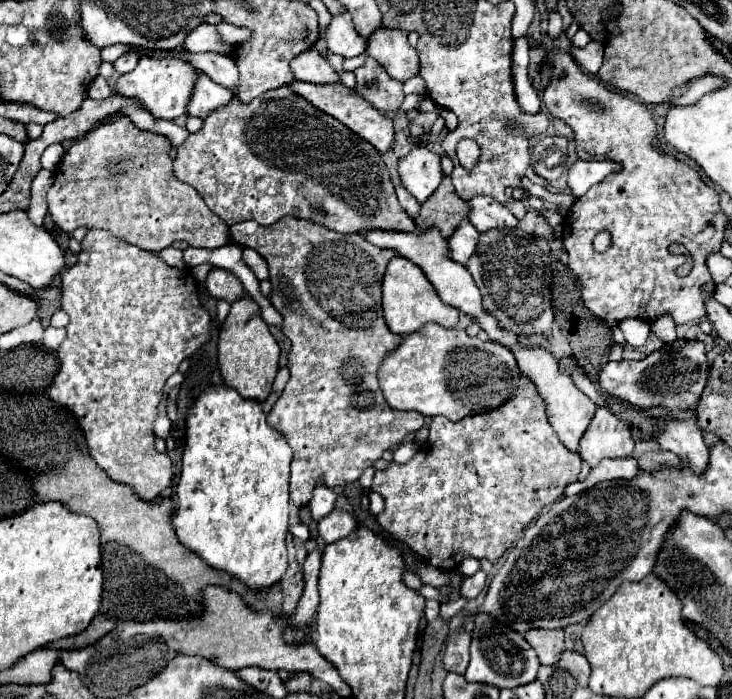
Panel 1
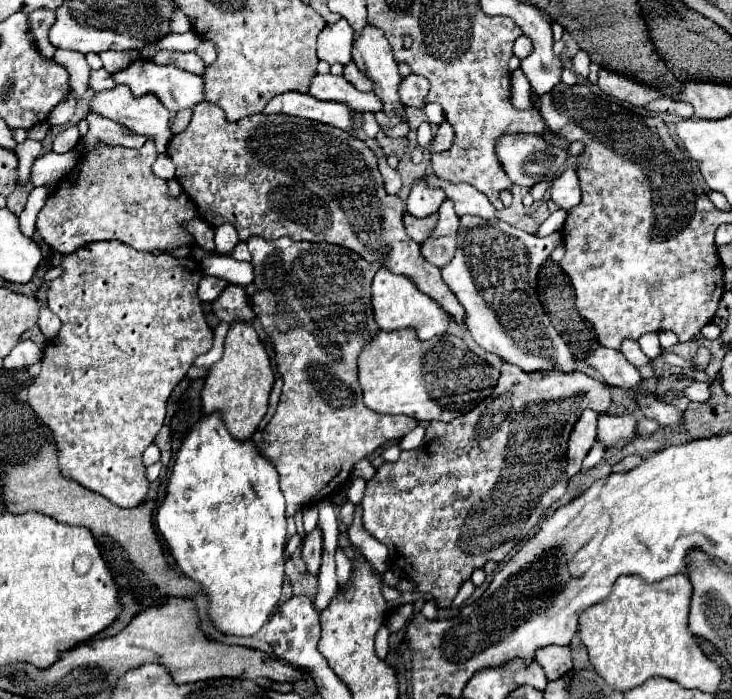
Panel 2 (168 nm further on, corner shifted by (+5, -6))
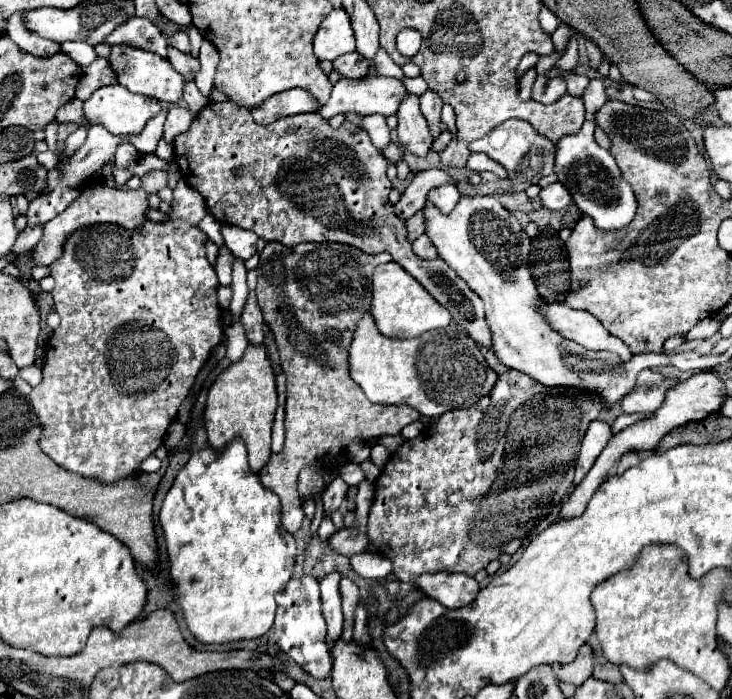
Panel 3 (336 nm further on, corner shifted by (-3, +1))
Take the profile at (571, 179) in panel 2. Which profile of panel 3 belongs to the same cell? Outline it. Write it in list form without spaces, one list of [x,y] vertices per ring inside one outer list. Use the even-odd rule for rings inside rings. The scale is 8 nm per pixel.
[[[551,183],[539,193],[539,201],[549,211],[563,211],[571,205],[571,193],[561,183]]]

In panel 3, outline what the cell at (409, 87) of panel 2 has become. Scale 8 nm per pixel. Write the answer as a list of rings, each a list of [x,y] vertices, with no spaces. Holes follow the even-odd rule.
[[[427,91],[421,95],[421,113],[427,119],[427,125],[429,125],[433,137],[437,137],[441,133],[441,117],[439,117],[441,107],[443,107],[443,101],[437,93]]]

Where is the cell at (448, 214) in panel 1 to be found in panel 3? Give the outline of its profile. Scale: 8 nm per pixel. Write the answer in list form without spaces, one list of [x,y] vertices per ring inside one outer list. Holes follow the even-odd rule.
[[[423,211],[415,213],[411,219],[405,221],[405,227],[407,227],[407,237],[409,237],[409,243],[413,243],[419,235],[425,233],[425,219],[423,219]]]

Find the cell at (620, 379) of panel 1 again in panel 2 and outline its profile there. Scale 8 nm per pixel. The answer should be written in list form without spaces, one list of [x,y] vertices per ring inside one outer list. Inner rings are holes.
[[[503,364],[501,376],[499,376],[497,386],[493,388],[491,396],[485,398],[475,410],[471,410],[469,414],[459,416],[447,424],[445,422],[429,422],[425,440],[419,448],[409,450],[409,452],[403,450],[397,462],[383,462],[377,468],[375,476],[367,482],[367,490],[365,490],[365,496],[361,502],[365,528],[379,542],[383,542],[387,546],[391,562],[397,568],[401,568],[407,578],[417,582],[417,592],[431,592],[439,600],[439,608],[451,606],[451,600],[457,594],[457,588],[461,586],[461,582],[469,580],[469,576],[475,568],[483,568],[483,564],[489,560],[495,560],[495,562],[503,560],[511,552],[511,548],[515,548],[519,542],[523,542],[523,538],[537,526],[537,522],[545,514],[545,510],[565,494],[567,482],[569,482],[569,476],[565,476],[565,452],[567,452],[567,438],[569,438],[571,426],[575,424],[575,420],[581,416],[581,412],[585,408],[591,408],[591,410],[603,414],[611,406],[611,398],[613,398],[615,390],[617,388],[613,388],[605,382],[599,382],[583,372],[557,372],[557,370],[545,372],[545,374],[543,372],[521,372],[513,364]]]

